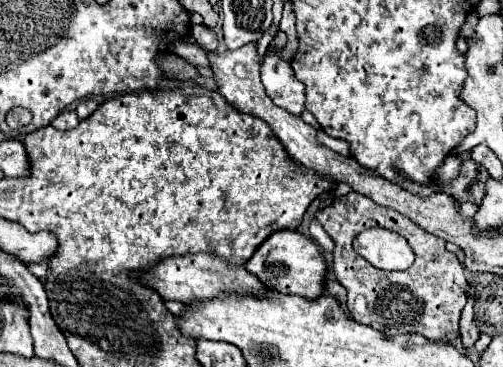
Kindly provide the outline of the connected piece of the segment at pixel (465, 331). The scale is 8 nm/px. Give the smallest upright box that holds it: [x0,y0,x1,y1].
[459,287,479,349]

